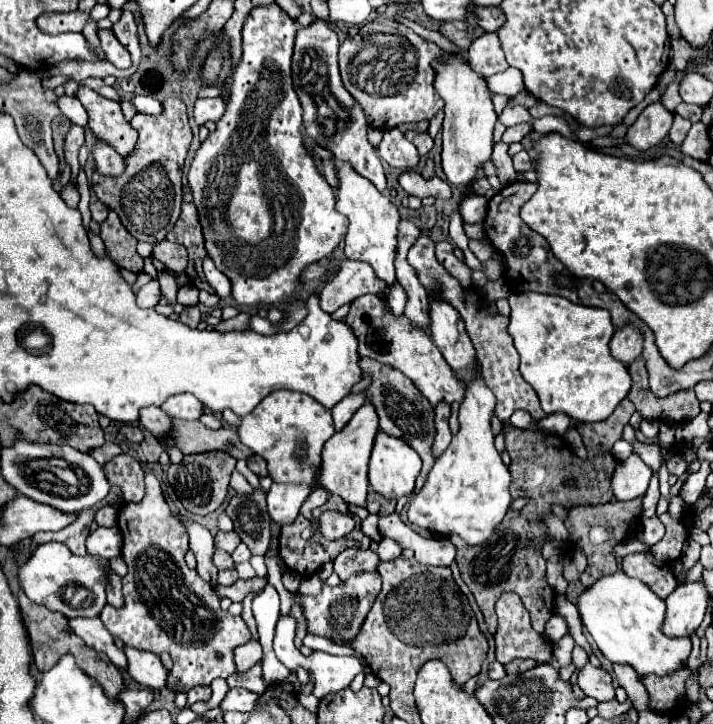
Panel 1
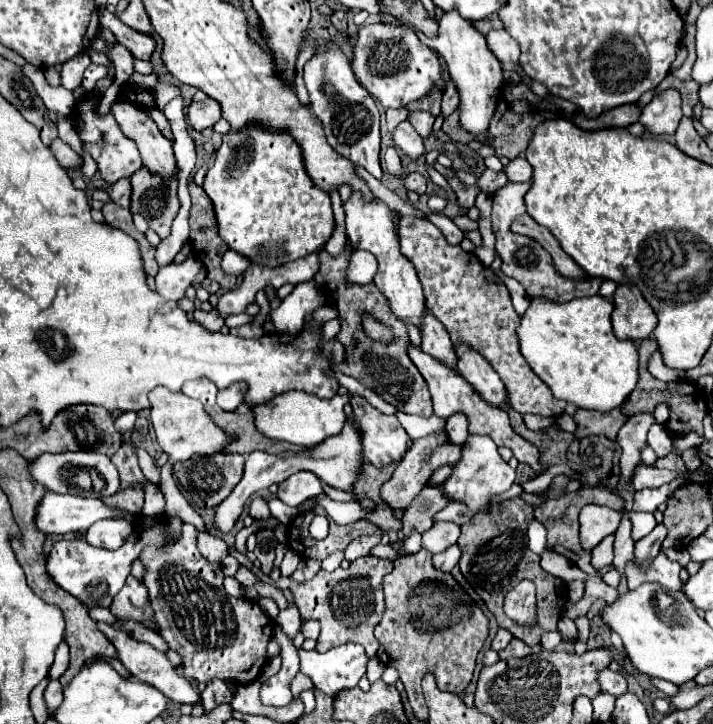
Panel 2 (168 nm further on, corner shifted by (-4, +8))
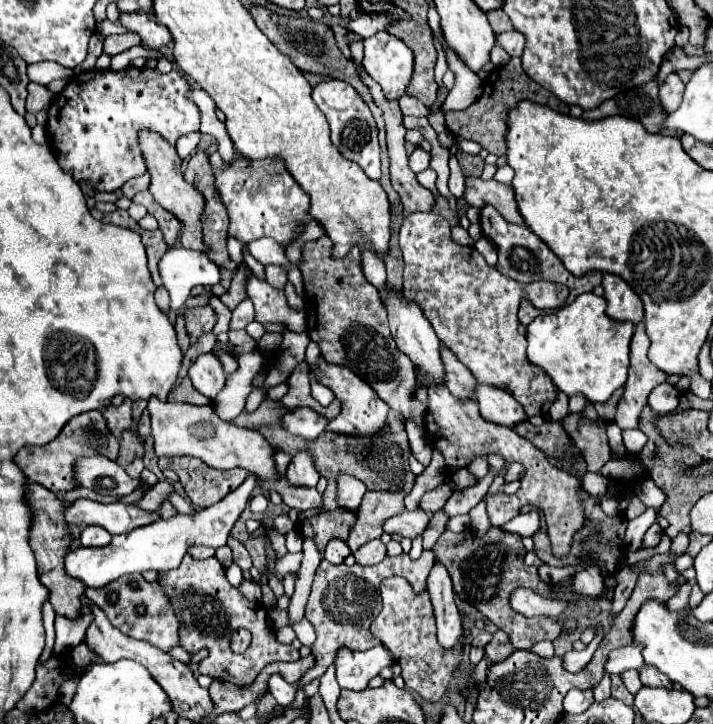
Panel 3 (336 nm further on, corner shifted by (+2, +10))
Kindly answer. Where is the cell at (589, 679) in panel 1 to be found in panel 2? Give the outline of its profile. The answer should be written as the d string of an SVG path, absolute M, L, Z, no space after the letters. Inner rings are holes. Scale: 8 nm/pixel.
M604 669L600 675L598 675L598 683L602 687L602 691L614 695L614 697L620 697L626 693L626 679L620 675L620 673L614 673L610 669Z

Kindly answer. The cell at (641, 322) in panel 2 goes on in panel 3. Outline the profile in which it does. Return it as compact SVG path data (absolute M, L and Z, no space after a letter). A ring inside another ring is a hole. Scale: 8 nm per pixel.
M604 275L604 297L608 301L606 307L606 315L614 321L630 321L634 325L638 325L644 319L644 307L640 297L630 289L630 285L626 285L626 281L622 281L622 277L618 275Z

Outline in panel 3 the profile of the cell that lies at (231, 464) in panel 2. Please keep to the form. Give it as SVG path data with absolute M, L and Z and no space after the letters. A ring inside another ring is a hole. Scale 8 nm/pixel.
M172 457L166 459L162 465L178 473L188 499L196 507L210 507L218 503L232 489L236 489L248 475L246 469L216 471L194 457Z

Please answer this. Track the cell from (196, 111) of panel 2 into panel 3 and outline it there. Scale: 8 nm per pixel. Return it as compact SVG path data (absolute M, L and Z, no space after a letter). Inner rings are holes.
M128 65L122 71L86 71L74 75L60 95L54 97L48 111L48 141L66 173L72 173L76 181L92 181L96 191L120 189L128 179L146 173L146 163L138 147L138 131L158 131L168 143L176 143L178 137L200 129L200 109L188 98L191 83L183 73L173 69L167 74L156 69L138 69Z

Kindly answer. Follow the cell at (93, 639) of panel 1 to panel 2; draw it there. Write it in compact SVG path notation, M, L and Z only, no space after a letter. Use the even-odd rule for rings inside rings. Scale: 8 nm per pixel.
M98 623L98 627L112 641L112 645L116 647L116 653L118 653L120 663L130 671L132 677L136 677L136 679L140 679L144 683L152 683L156 689L164 691L164 695L176 699L176 703L188 703L192 707L196 707L196 705L202 703L198 689L192 685L192 681L188 681L184 675L180 675L178 667L174 667L170 663L170 659L166 657L166 653L154 649L150 643L142 643L142 641L132 639L124 629L114 629L114 627L106 625L106 623Z

